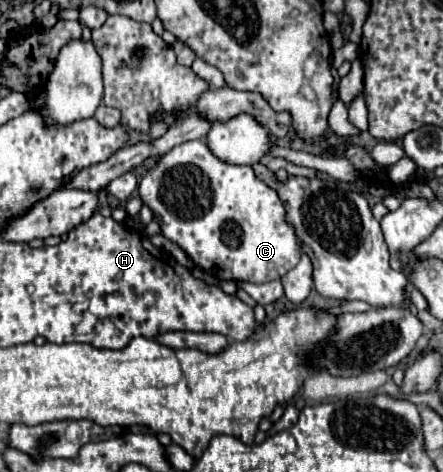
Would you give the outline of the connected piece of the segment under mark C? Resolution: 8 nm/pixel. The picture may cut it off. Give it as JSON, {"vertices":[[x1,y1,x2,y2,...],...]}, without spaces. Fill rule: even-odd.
{"vertices":[[186,141,162,155,142,177,138,193,160,223,162,235,176,243,198,267,218,279,264,283,284,277,300,261,300,241,286,221,278,193,260,181,250,165,220,161,202,141]]}

